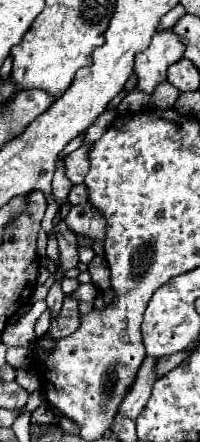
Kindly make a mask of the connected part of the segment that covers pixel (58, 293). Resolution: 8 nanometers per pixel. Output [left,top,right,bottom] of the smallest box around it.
[46,279,64,317]

